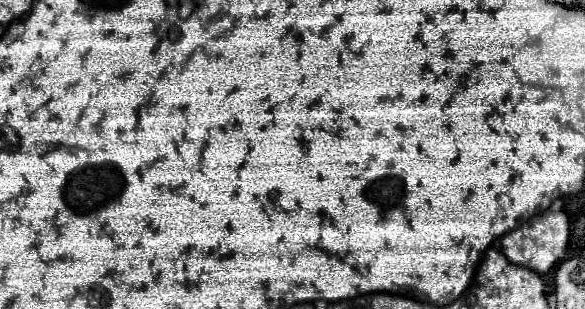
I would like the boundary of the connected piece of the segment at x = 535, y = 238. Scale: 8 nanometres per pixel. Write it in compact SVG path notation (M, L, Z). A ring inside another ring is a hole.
M547 210L547 212L537 214L531 220L527 220L523 226L507 232L501 238L501 250L511 262L515 262L519 266L527 266L539 274L545 274L553 268L553 264L557 260L561 260L565 256L567 242L569 242L569 218L567 218L567 214Z

